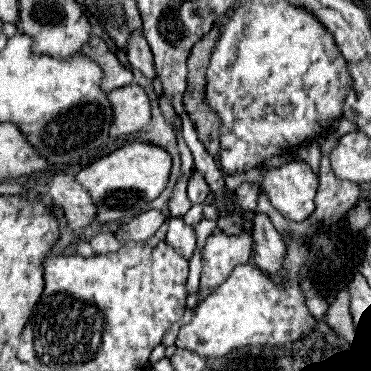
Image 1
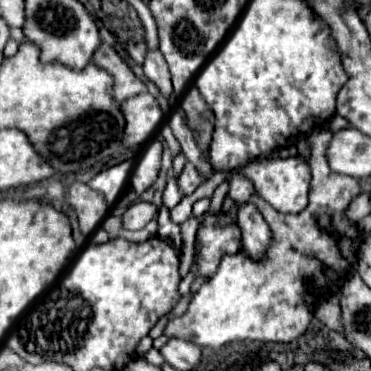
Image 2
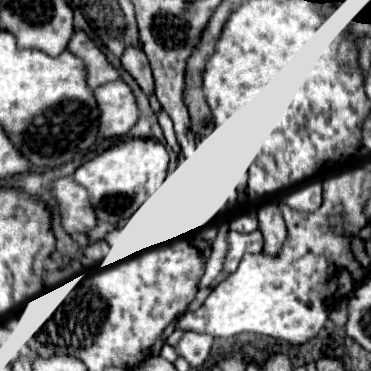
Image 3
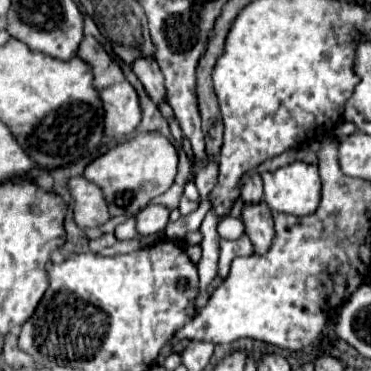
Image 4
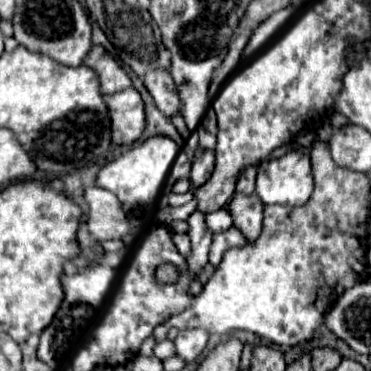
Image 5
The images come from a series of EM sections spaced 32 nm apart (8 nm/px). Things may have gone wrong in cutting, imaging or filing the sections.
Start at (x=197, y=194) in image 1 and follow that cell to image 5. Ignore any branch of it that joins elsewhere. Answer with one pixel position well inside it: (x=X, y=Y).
(x=201, y=172)

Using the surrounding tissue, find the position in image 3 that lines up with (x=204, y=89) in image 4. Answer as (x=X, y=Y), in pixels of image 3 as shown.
(x=196, y=89)

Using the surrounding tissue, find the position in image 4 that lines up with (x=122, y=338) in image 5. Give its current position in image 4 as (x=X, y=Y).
(x=140, y=351)

